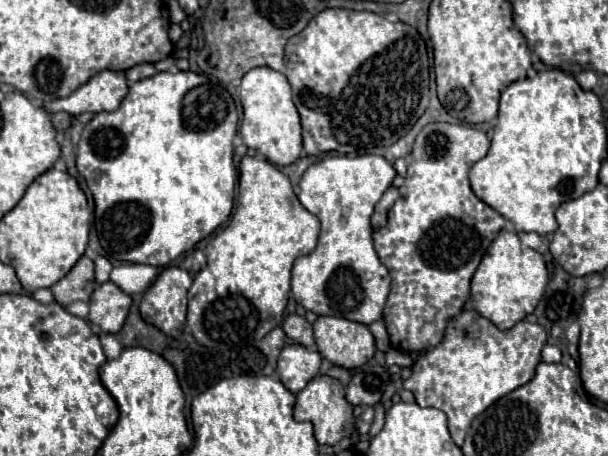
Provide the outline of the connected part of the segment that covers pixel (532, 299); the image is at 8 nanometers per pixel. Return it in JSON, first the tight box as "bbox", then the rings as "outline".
{"bbox":[471,230,547,330],"outline":[[[503,230],[487,248],[471,282],[473,308],[489,318],[499,330],[509,330],[513,324],[531,314],[547,288],[547,266],[543,256],[519,242],[515,232]]]}

